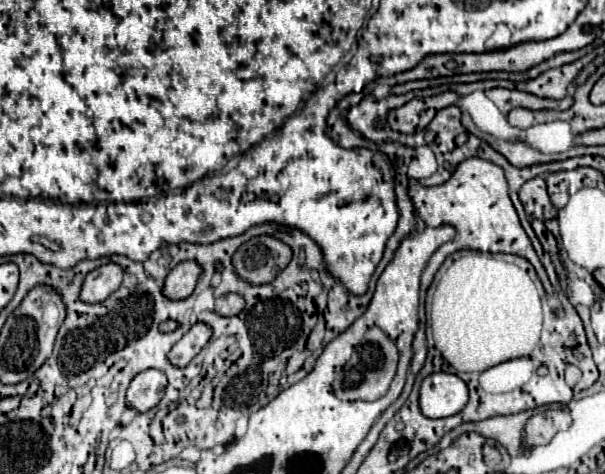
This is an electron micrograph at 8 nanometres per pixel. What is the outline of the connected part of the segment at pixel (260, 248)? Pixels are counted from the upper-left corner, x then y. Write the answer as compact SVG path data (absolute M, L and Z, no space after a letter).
M256 236L244 242L234 258L232 264L236 274L250 284L268 284L284 266L292 260L292 248L278 240L276 236Z

